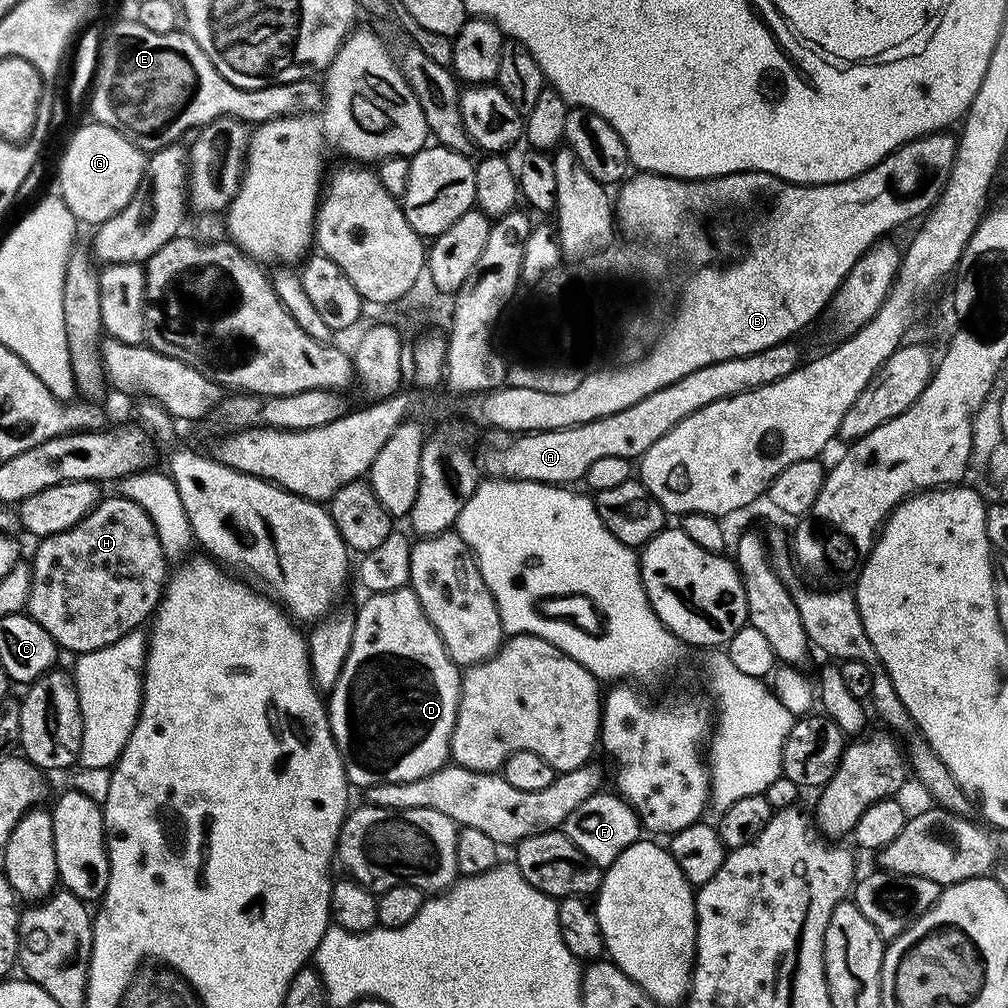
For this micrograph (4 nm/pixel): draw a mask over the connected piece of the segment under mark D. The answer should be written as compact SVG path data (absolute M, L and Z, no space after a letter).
M411 587L399 588L393 592L374 592L367 599L368 601L361 608L355 609L356 625L354 626L354 638L350 642L350 654L342 666L342 674L338 674L338 682L332 687L332 691L326 700L330 730L338 750L342 754L342 762L348 775L349 785L369 786L382 783L414 782L418 778L426 778L430 774L434 774L449 763L452 731L456 725L456 711L460 705L462 672L450 658L438 630L434 630L430 618L426 618L426 614Z

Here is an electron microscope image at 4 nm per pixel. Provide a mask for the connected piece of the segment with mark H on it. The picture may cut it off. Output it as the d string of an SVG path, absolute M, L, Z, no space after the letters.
M119 494L105 495L82 522L70 526L70 530L43 537L37 544L40 545L30 559L32 581L26 614L54 638L57 649L65 648L71 654L102 650L102 646L110 646L110 642L118 642L118 638L149 623L164 594L170 562L164 557L166 545L158 538L150 514L138 502Z

